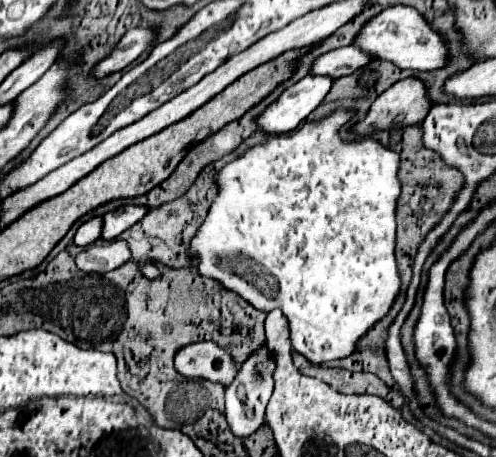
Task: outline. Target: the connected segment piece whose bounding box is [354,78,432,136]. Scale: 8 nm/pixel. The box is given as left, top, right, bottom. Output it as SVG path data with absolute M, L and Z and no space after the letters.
M404 78L376 98L366 118L354 126L354 132L364 136L394 126L418 124L426 118L430 108L432 102L422 80Z

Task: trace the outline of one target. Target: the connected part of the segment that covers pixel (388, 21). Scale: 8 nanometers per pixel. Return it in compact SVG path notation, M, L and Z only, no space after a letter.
M394 6L384 10L376 18L372 18L354 40L356 46L366 50L368 54L390 60L398 68L412 68L412 70L438 70L444 68L448 62L448 44L440 32L436 32L418 10L410 6Z

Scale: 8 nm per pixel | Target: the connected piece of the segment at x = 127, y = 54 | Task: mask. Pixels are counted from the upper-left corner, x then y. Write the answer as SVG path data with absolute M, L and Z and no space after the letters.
M130 28L120 42L114 46L114 50L92 68L92 76L96 80L110 76L114 72L120 72L124 68L128 68L146 48L148 44L154 40L154 30L148 28Z

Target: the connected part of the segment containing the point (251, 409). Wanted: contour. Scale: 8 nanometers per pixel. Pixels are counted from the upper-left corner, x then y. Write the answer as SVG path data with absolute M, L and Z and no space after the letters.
M262 348L258 352L250 354L250 358L240 366L238 376L234 378L232 386L226 390L226 420L232 428L232 432L238 438L246 438L254 434L264 424L264 410L272 394L272 372L276 362L270 358L270 354L262 354Z

